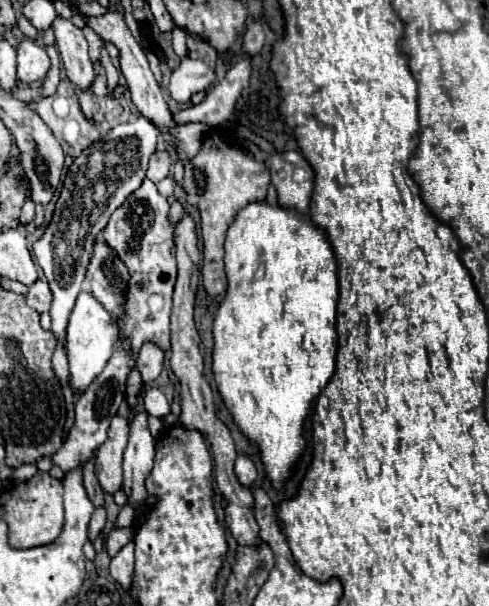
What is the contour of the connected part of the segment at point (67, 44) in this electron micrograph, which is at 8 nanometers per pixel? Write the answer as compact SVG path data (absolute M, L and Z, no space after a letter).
M61 16L55 18L53 30L57 36L57 50L67 70L67 78L81 90L89 90L95 80L95 70L87 54L87 40L83 32L71 20L65 20Z

